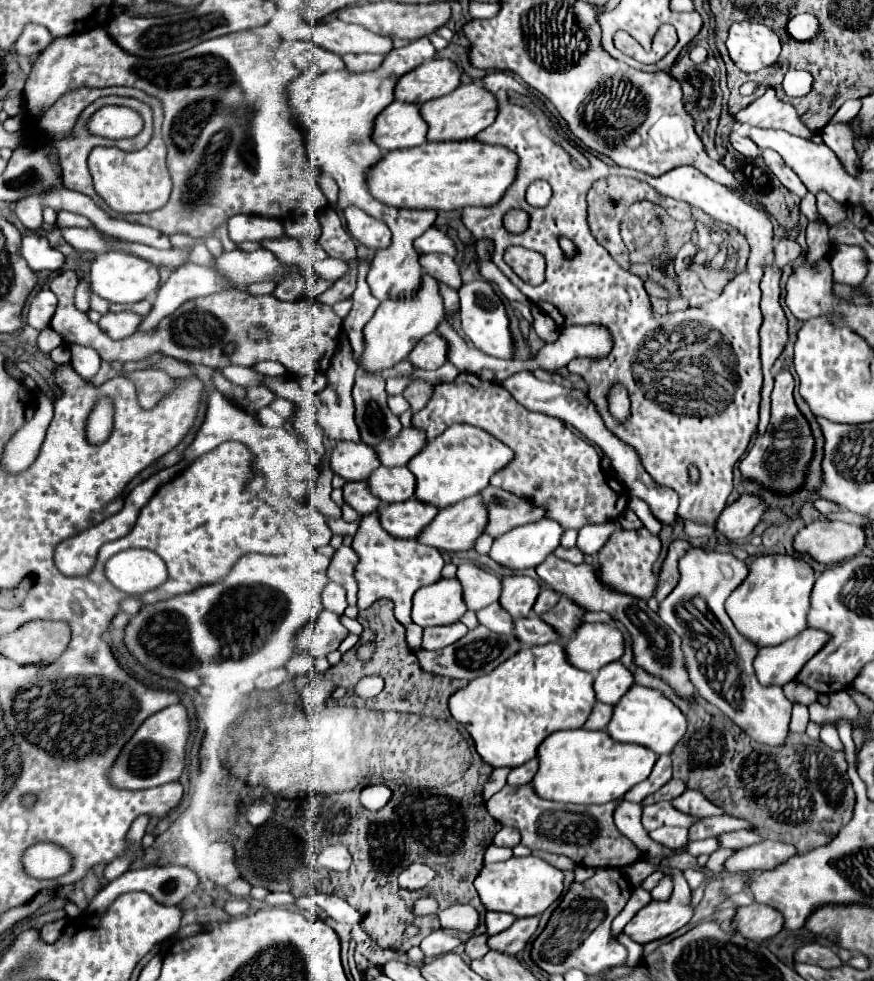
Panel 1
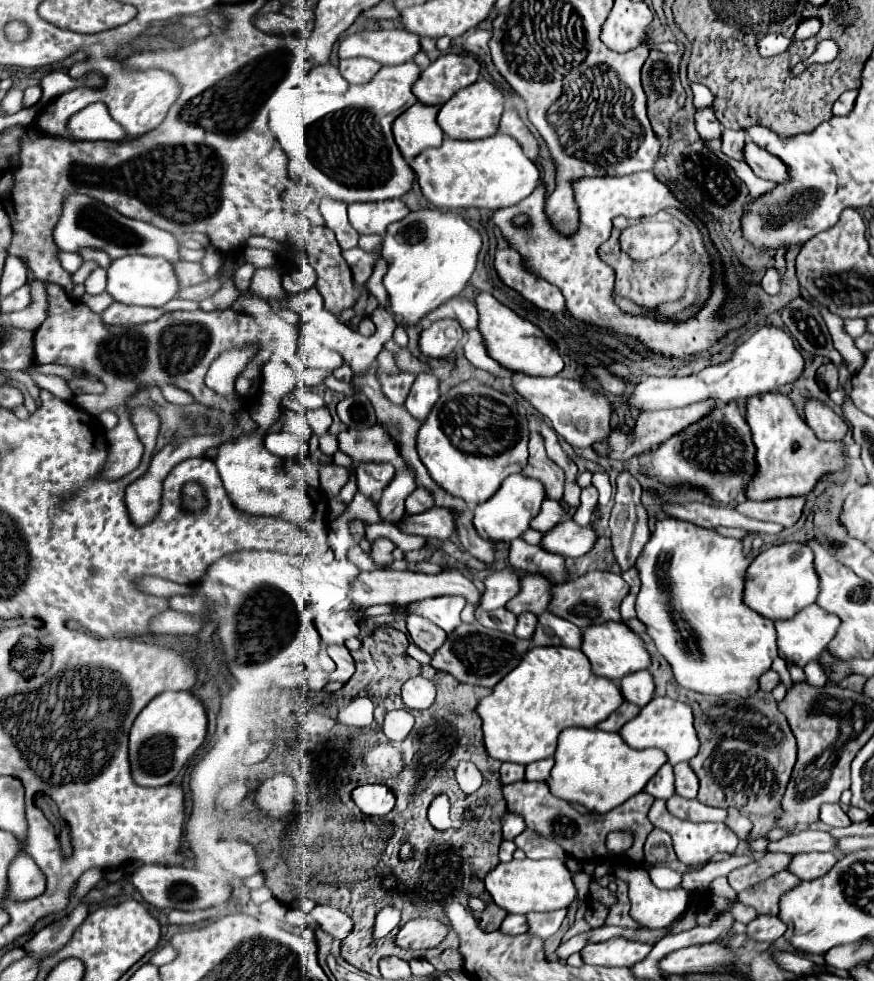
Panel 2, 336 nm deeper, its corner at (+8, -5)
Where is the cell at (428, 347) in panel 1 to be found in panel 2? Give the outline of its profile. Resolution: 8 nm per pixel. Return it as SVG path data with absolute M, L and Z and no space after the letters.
M441 319L435 321L429 329L423 329L419 345L421 351L431 359L445 359L453 353L457 343L461 341L463 329L453 319Z

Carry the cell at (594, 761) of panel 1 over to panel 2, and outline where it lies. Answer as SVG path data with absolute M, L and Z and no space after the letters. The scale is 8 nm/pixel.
M573 727L559 735L549 787L559 799L579 803L595 813L607 813L643 791L647 781L665 763L667 755L661 749L633 749L619 737L619 733L609 733L595 727Z

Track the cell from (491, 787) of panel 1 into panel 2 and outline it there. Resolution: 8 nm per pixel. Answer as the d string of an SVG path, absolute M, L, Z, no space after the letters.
M503 763L501 765L501 783L509 785L515 781L525 779L525 765L519 763Z

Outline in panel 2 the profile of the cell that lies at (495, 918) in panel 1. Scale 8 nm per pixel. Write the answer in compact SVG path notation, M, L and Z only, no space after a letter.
M507 915L501 929L505 933L511 933L511 935L521 935L521 933L527 933L527 919L525 915Z

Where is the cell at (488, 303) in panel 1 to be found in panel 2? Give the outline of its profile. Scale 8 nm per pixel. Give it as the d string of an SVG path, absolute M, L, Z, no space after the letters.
M479 293L475 305L479 311L479 331L485 337L489 355L503 367L525 375L551 375L551 377L563 369L563 357L559 355L559 349L551 339L527 335L525 327L535 327L531 321L519 317L513 309L497 301L491 293Z

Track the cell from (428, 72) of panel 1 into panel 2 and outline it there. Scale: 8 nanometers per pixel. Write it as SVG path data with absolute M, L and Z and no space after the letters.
M445 53L433 61L413 85L415 97L425 105L443 105L459 89L477 81L481 63L467 53Z

